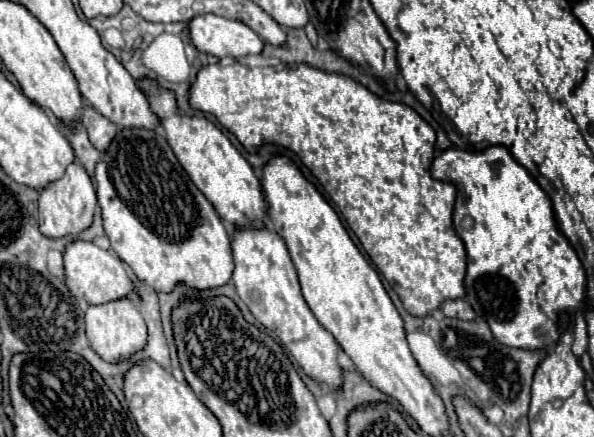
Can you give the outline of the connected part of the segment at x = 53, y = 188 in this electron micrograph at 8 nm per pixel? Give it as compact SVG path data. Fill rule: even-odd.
M80 162L68 164L64 176L60 180L50 182L46 188L40 190L38 198L38 224L40 232L50 238L62 238L66 234L80 234L92 224L94 208L98 206L94 184Z

